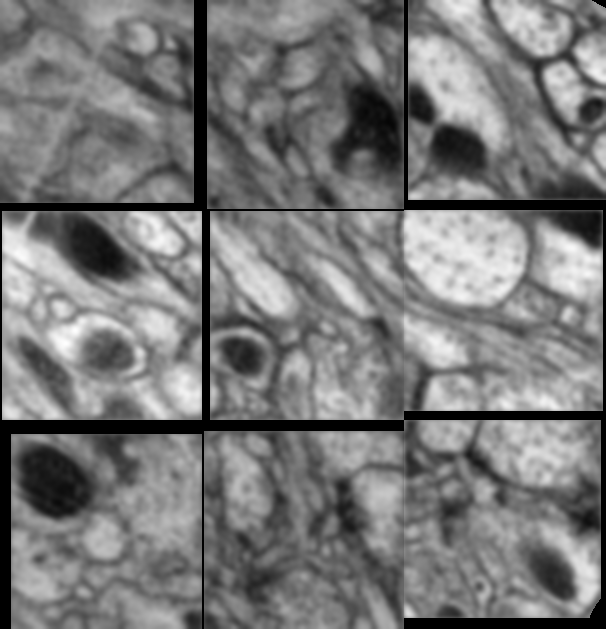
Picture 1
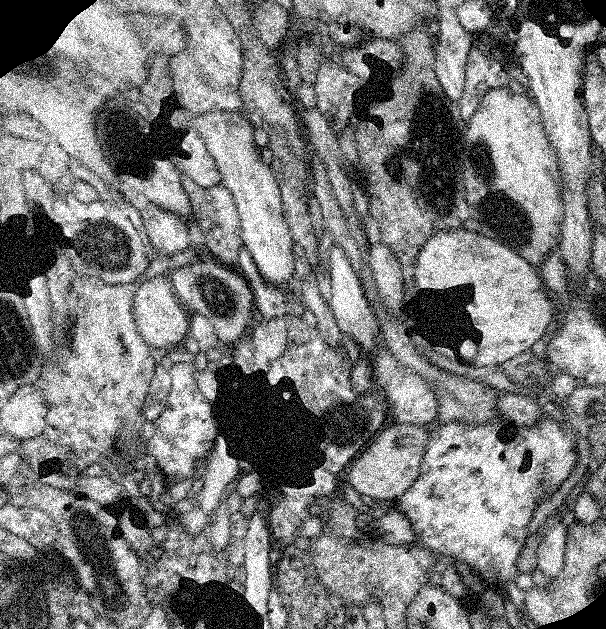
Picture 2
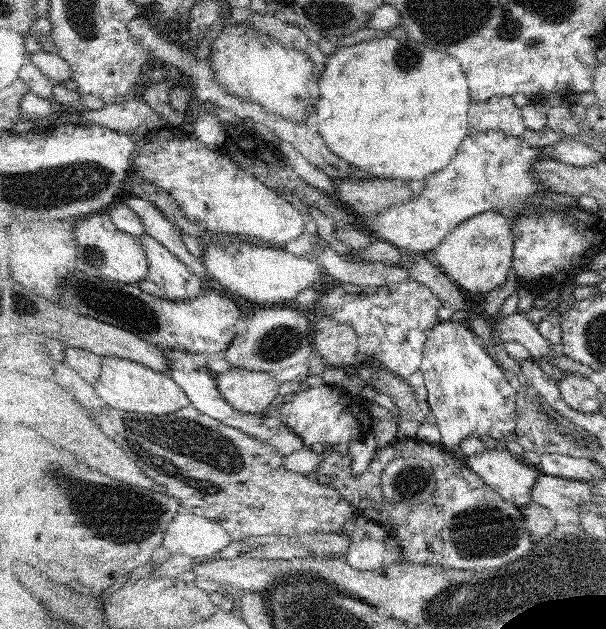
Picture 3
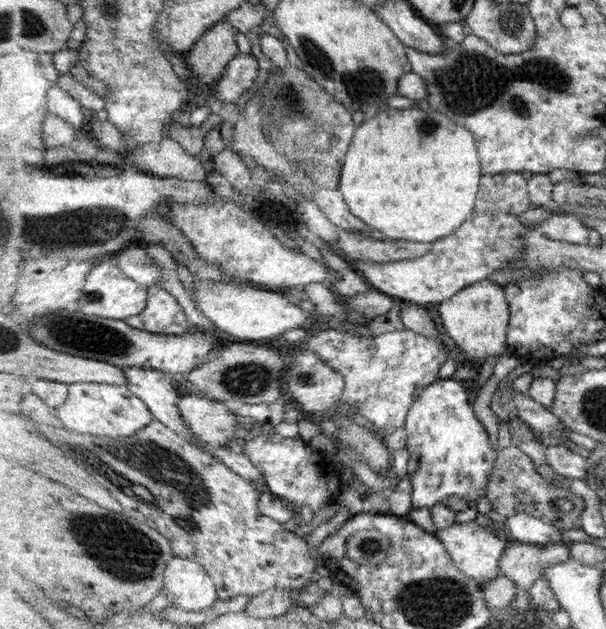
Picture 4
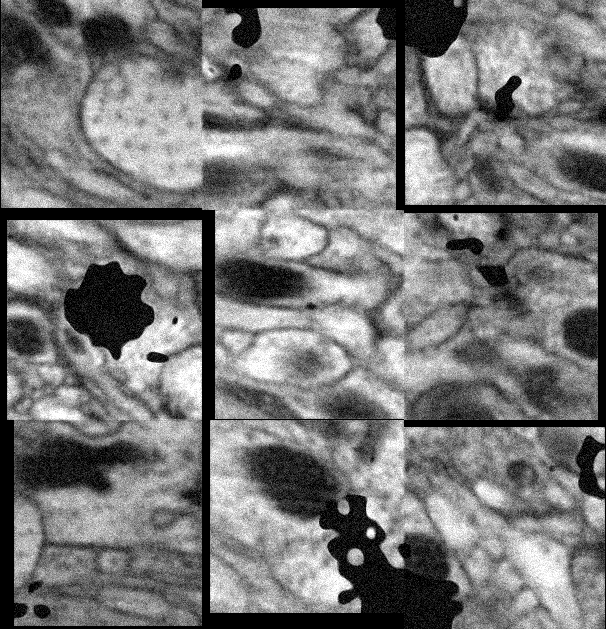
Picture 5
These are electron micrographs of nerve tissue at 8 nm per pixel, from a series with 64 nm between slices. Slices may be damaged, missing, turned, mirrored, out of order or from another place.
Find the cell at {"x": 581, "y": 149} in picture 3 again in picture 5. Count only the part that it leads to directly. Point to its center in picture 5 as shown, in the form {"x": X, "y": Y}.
{"x": 138, "y": 603}

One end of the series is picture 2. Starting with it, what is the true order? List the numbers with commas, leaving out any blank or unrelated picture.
2, 1, 5, 4, 3

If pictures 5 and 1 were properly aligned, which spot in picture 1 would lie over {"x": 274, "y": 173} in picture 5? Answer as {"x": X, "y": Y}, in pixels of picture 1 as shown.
{"x": 173, "y": 154}

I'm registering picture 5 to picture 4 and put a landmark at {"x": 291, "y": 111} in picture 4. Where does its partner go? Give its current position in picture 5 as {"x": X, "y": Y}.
{"x": 25, "y": 55}

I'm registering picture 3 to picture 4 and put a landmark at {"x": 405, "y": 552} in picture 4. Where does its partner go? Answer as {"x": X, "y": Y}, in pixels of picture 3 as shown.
{"x": 448, "y": 482}

